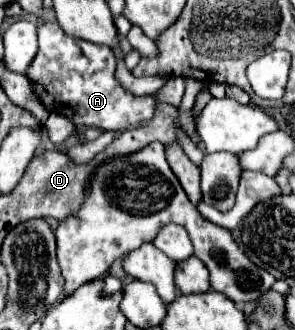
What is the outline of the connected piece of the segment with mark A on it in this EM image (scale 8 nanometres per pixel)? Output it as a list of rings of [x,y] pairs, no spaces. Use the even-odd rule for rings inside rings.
[[[46,21],[38,27],[38,53],[26,69],[30,81],[32,97],[44,105],[46,111],[54,109],[66,115],[76,127],[98,127],[102,131],[114,129],[124,131],[128,127],[138,127],[154,115],[156,101],[166,101],[174,107],[180,105],[184,95],[184,79],[172,77],[156,93],[148,97],[136,97],[126,91],[114,77],[116,57],[106,45],[92,45],[88,41],[74,39],[62,31],[58,23]]]

